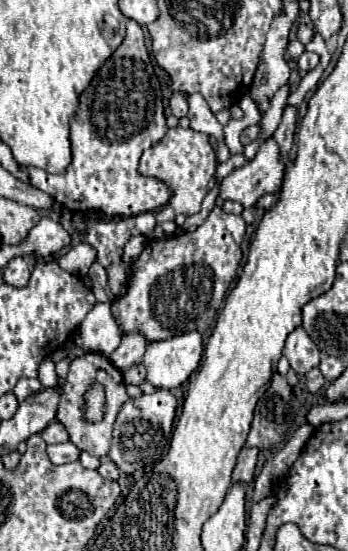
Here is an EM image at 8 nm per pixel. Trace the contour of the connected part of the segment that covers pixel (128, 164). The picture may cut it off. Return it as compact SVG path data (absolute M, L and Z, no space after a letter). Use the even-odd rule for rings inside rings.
M127 20L123 44L99 68L79 98L79 110L71 126L73 160L67 170L63 174L45 174L45 170L25 166L23 170L29 172L33 186L53 196L55 202L71 212L103 210L107 216L135 216L159 210L169 200L169 188L155 178L137 174L137 164L143 150L157 144L165 132L163 96L149 60L143 30L135 20Z

